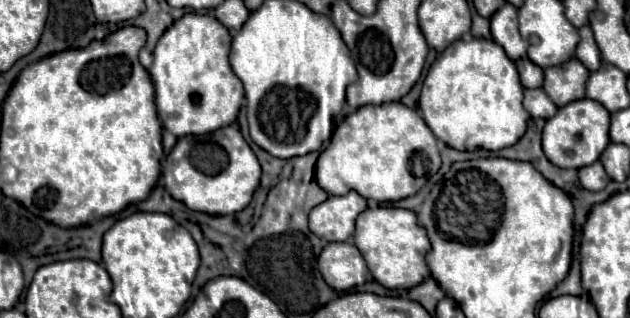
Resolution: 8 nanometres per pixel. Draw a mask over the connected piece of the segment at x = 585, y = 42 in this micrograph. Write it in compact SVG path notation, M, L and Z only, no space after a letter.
M588 25L580 27L578 29L580 33L580 43L576 47L576 59L580 59L582 63L586 63L588 71L594 71L594 67L600 67L600 51L598 51L598 45L594 43L594 35L590 31Z

